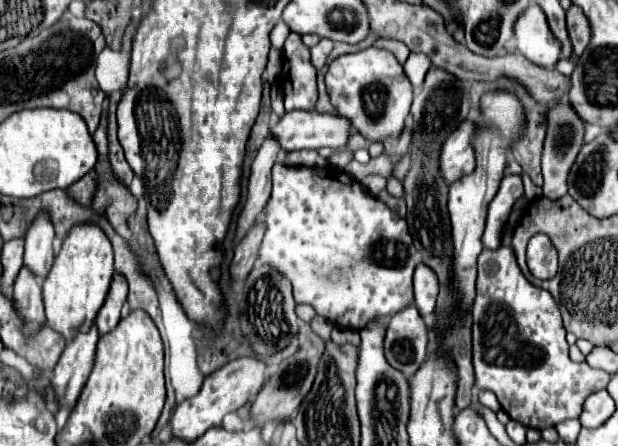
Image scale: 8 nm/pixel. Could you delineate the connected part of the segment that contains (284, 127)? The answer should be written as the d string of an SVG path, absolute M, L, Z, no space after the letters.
M292 110L270 128L270 136L276 138L280 148L286 152L320 150L324 146L336 150L346 144L350 136L350 124L332 114Z

